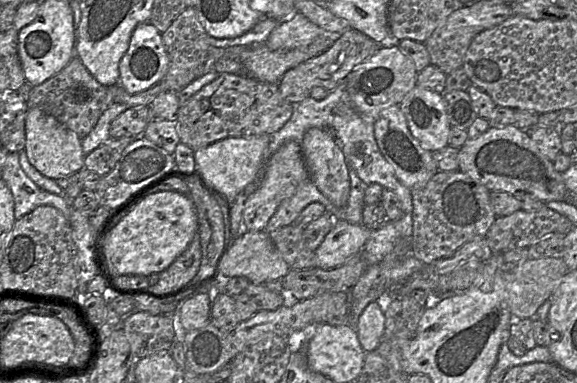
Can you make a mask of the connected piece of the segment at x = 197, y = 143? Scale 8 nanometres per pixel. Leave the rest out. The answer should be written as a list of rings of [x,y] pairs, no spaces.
[[[223,73],[202,87],[176,114],[180,142],[194,151],[228,137],[272,135],[289,120],[293,105],[281,95],[278,83],[260,82],[247,75]]]

